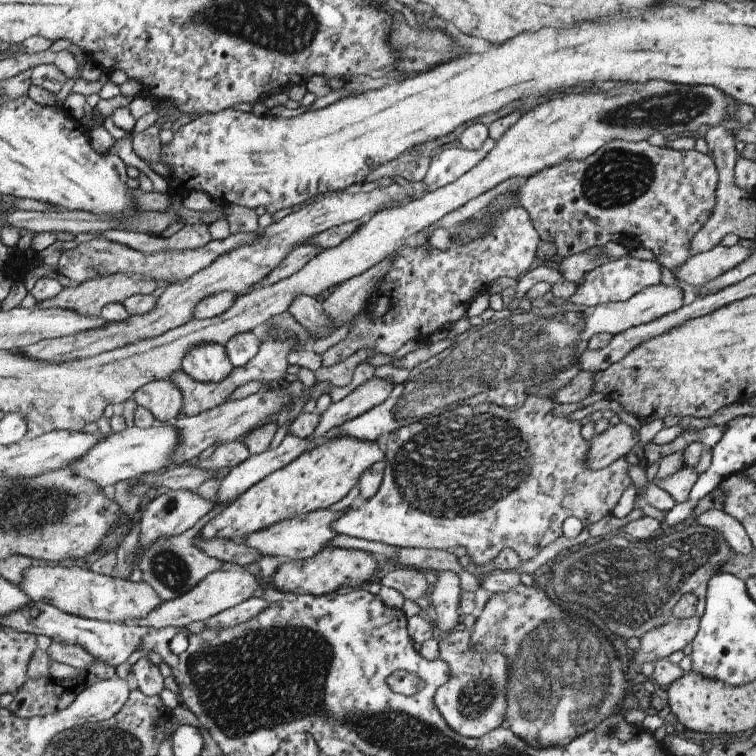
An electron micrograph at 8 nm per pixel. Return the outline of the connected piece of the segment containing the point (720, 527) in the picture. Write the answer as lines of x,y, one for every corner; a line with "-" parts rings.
710,509
699,514
695,522
724,537
725,542
733,548
734,553
748,556
755,551
742,524
724,510

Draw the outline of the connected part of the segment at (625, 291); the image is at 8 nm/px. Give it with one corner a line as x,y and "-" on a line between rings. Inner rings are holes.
626,254
614,262
603,264
586,273
584,280
578,284
579,287
570,297
570,302
584,307
597,307
606,303
628,300
641,290
660,283
661,268
662,266
656,260
640,260

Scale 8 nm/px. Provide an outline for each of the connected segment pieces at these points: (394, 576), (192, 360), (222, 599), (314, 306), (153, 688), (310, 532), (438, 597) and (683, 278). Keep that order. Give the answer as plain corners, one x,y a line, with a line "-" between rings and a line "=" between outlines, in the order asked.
396,567
379,581
381,586
396,589
405,599
418,600
428,590
424,572
408,567
=
200,343
184,355
181,368
194,380
217,383
224,380
234,366
228,358
225,346
=
240,566
235,567
234,570
214,571
198,582
196,586
193,586
185,595
169,601
162,601
158,607
150,611
144,618
134,619
131,624
155,629
178,627
186,630
186,626
192,624
192,622
205,621
220,614
223,610
244,602
247,598
252,597
258,586
265,585
263,582
256,581
252,573
=
310,295
295,296
287,311
316,338
327,337
335,330
322,303
=
142,656
132,665
131,671
133,686
145,695
159,695
164,689
166,670
160,662
151,662
147,656
=
318,509
293,519
284,519
261,531
251,532
245,536
243,542
236,543
244,543
247,547
257,550
262,556
284,556
290,561
304,560
318,554
329,544
329,540
336,535
331,526
344,511
=
454,571
435,572
436,581
432,584
432,592
428,598
434,606
436,624
442,634
449,633
458,624
460,577
=
739,244
731,247
716,245
709,251
691,256
673,273
680,283
699,288
704,283
738,266
753,250

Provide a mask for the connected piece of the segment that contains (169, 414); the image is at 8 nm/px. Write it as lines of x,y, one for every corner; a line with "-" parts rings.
171,378
146,383
133,394
133,399
162,422
177,418
183,405
183,396

